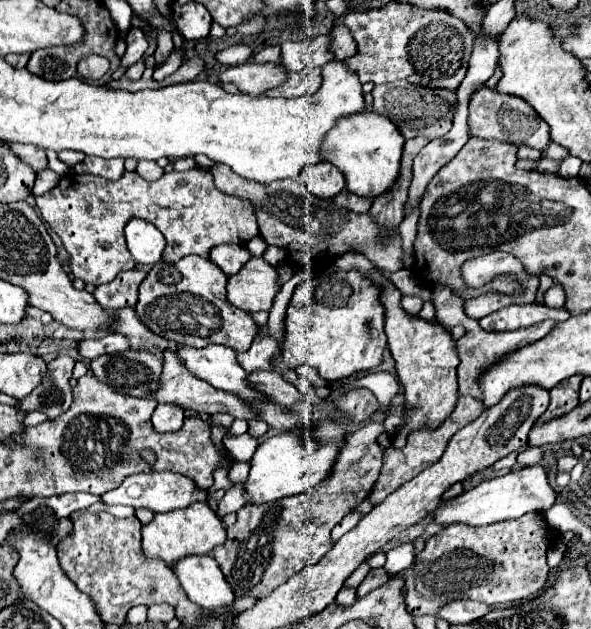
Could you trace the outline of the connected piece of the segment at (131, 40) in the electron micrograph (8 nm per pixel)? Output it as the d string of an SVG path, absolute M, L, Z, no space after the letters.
M136 28L128 30L126 42L128 42L128 48L126 48L126 52L124 52L122 60L120 60L122 68L130 68L134 62L138 62L142 58L142 54L146 52L146 46L148 46L142 30L136 30Z

